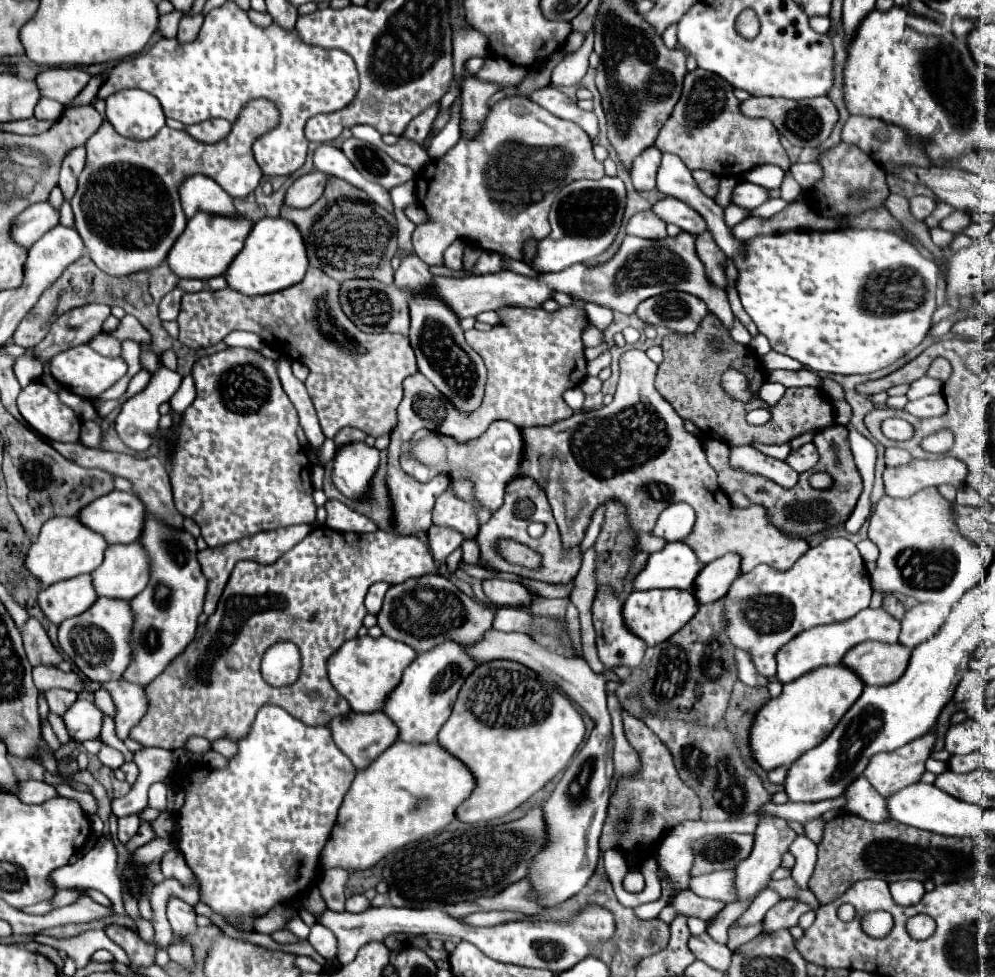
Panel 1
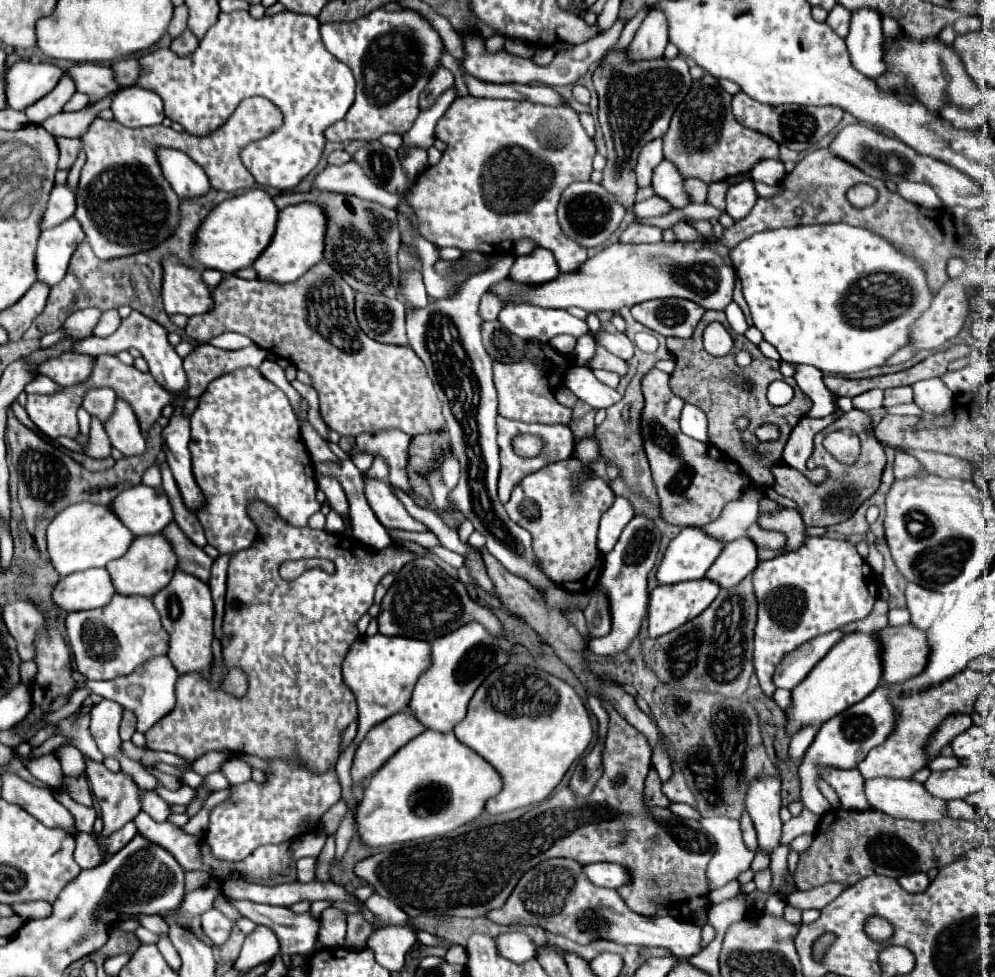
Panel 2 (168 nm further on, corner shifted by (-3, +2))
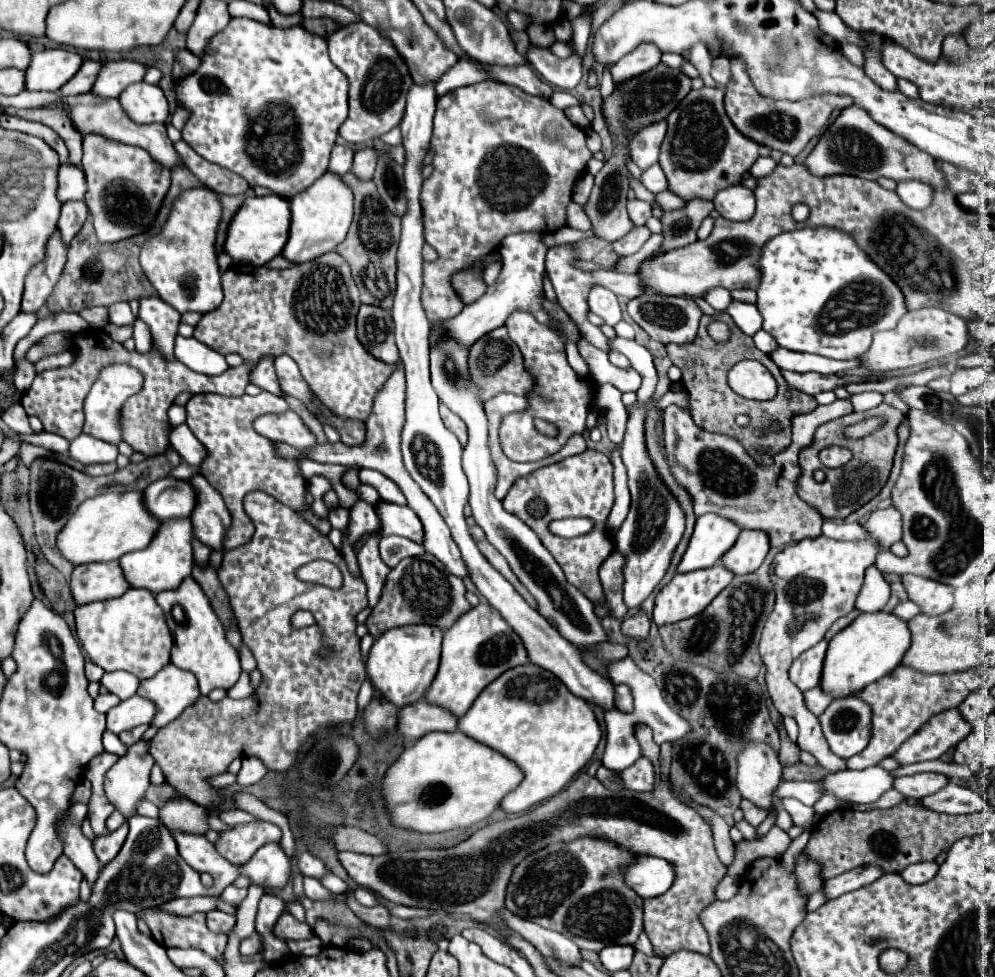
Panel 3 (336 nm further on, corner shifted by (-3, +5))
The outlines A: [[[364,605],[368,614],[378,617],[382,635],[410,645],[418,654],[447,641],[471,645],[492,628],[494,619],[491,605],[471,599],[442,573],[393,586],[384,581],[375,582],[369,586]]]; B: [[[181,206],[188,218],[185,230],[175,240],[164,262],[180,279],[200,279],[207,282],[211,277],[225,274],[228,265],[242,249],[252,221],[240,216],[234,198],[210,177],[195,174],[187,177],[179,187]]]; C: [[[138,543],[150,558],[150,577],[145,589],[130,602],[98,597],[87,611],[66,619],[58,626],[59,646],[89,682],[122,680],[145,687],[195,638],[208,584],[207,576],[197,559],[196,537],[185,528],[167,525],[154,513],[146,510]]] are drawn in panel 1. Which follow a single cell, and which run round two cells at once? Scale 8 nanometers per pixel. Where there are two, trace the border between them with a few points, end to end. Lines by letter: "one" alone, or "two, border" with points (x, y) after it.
A: two, border (390, 586), (386, 590), (376, 616)
B: two, border (239, 216), (220, 216), (198, 211), (188, 218)
C: two, border (130, 602), (129, 606), (133, 614), (128, 640), (130, 658), (119, 677), (120, 679)

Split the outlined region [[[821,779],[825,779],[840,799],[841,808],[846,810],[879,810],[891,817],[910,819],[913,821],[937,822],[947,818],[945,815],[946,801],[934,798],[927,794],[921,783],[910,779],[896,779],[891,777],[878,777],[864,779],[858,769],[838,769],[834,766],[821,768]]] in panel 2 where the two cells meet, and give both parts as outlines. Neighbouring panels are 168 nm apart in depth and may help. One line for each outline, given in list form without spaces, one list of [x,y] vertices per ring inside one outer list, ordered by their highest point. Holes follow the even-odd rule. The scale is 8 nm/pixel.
[[[834,766],[821,768],[821,779],[825,779],[840,799],[841,808],[846,810],[861,811],[871,810],[863,794],[865,779],[859,774],[858,769],[838,769]]]
[[[878,777],[866,779],[863,784],[863,794],[865,794],[867,803],[873,810],[879,810],[891,817],[898,819],[910,819],[913,821],[937,822],[947,818],[945,815],[946,801],[934,798],[927,794],[921,783],[910,779],[896,779],[891,777]]]

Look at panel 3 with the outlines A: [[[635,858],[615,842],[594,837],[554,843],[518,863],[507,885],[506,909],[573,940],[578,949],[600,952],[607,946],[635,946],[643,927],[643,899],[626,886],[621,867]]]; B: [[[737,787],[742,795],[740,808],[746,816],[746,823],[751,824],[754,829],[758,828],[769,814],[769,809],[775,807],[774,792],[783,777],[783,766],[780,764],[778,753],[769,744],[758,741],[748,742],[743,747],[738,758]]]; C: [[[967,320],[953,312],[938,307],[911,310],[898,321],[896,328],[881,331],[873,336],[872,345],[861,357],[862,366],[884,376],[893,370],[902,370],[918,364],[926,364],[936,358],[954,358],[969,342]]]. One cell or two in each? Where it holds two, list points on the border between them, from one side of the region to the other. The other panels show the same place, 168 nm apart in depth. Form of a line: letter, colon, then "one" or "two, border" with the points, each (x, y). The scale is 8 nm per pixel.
A: one
B: two, border (743, 799), (748, 799), (755, 805), (768, 811)
C: one

